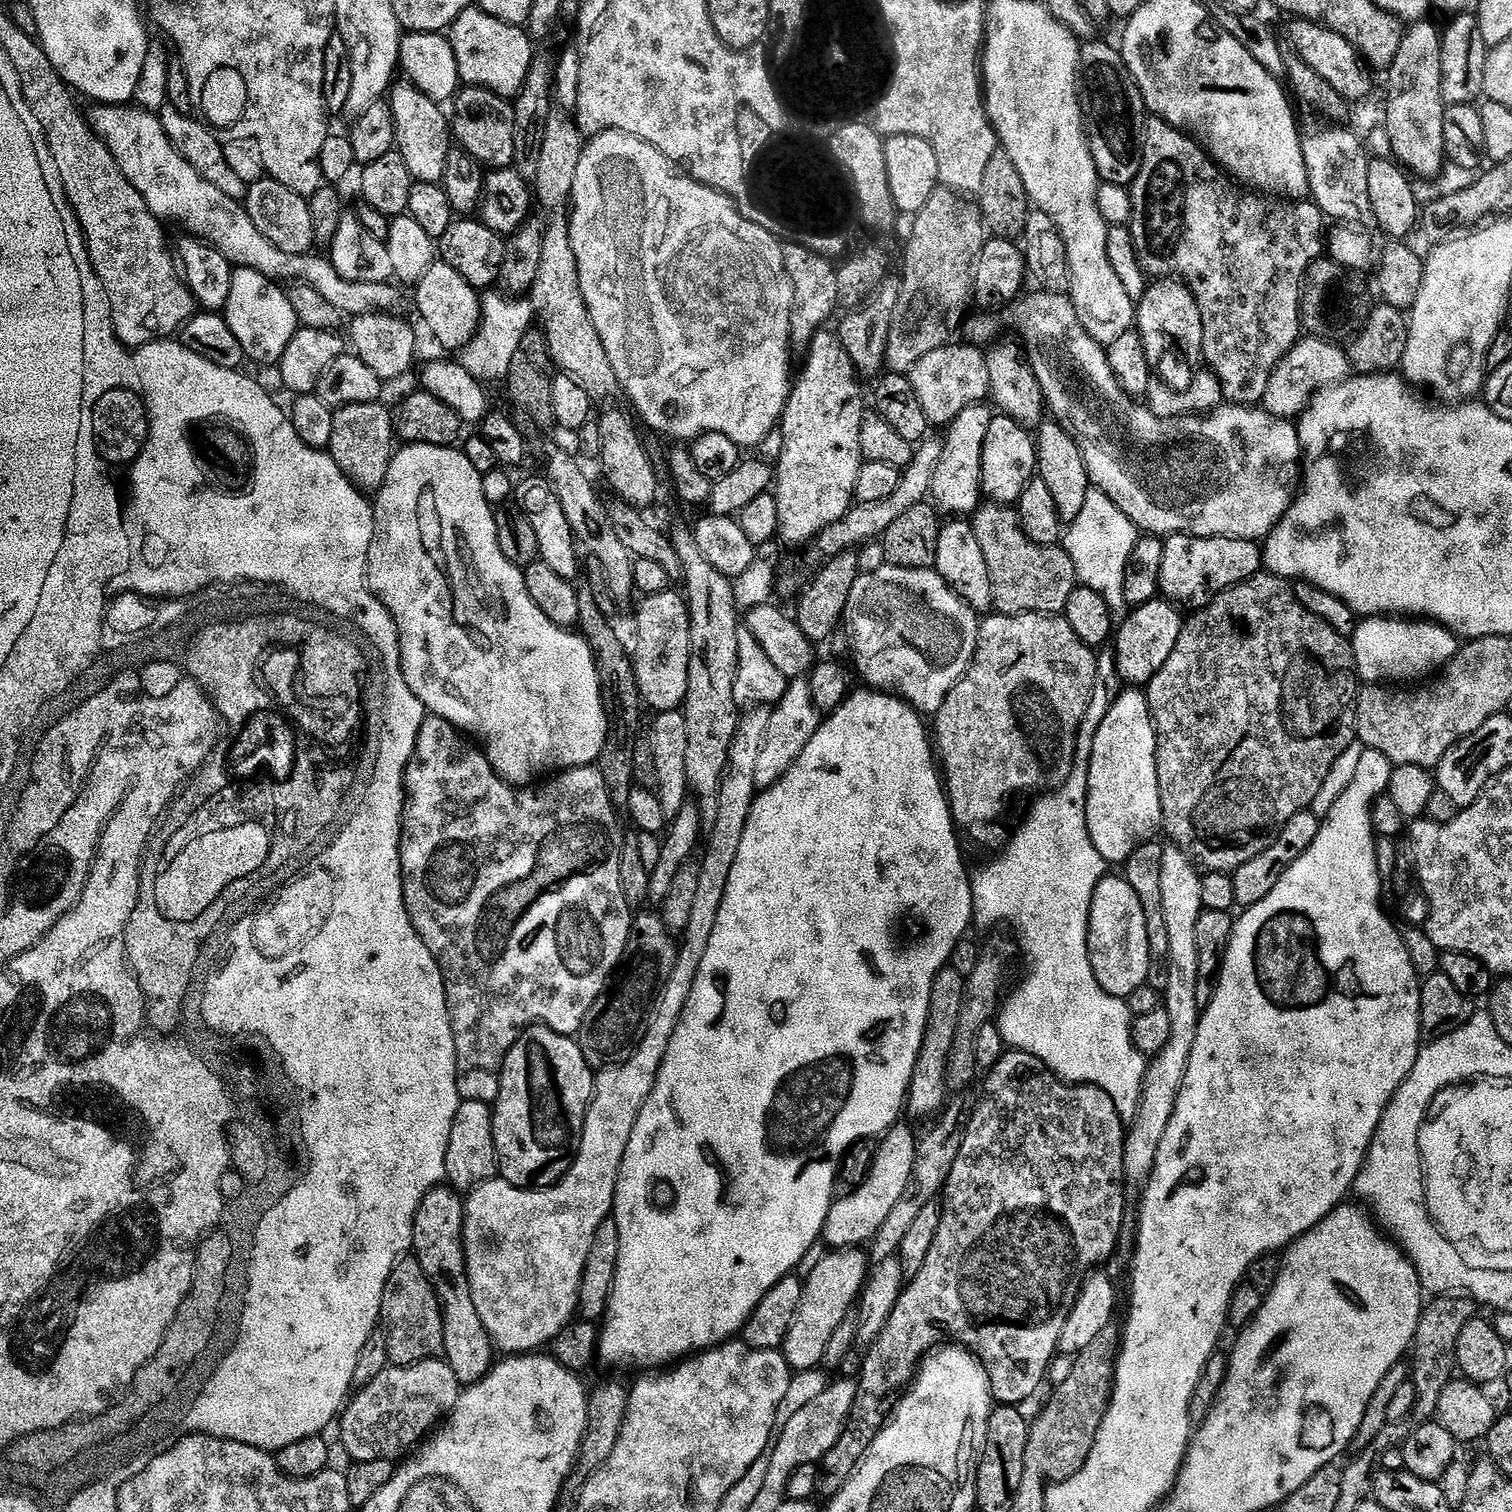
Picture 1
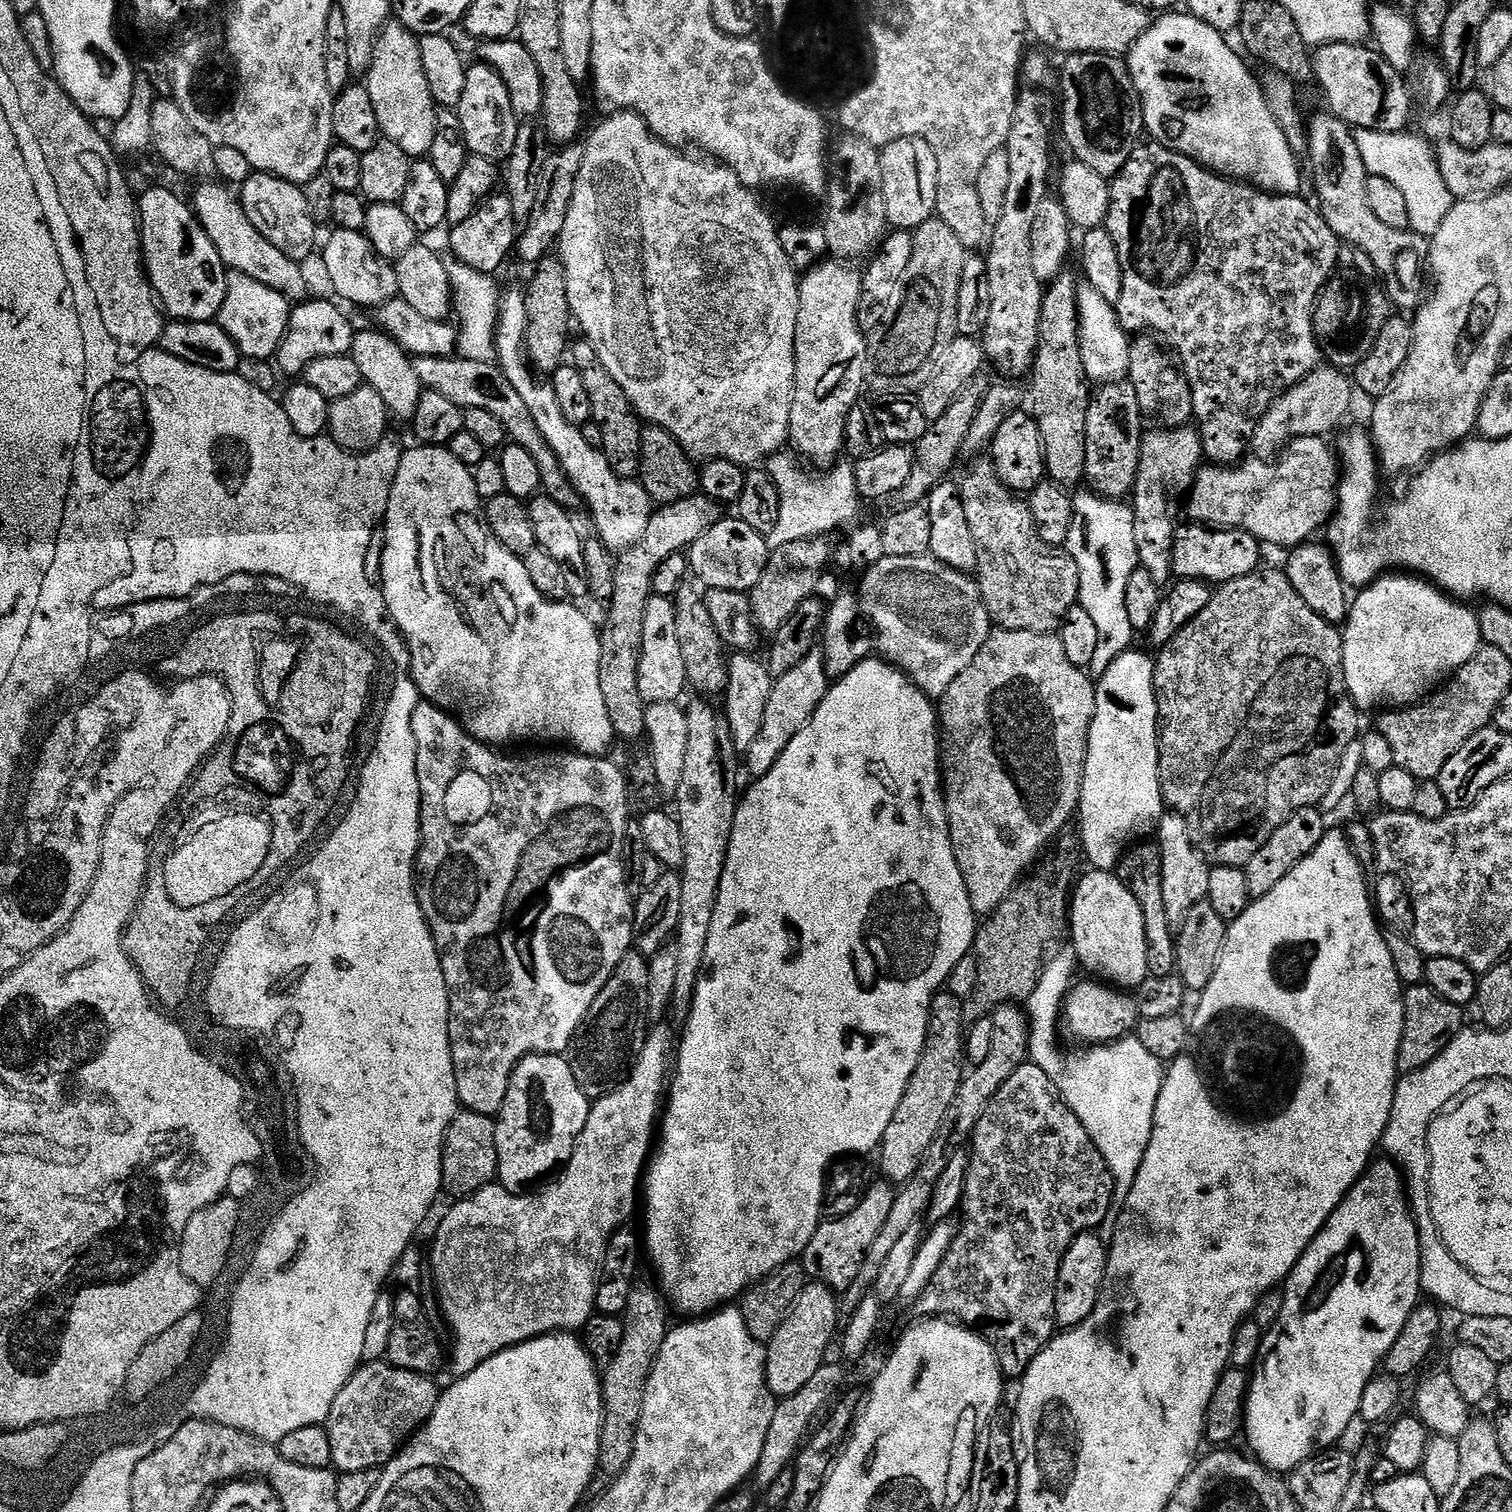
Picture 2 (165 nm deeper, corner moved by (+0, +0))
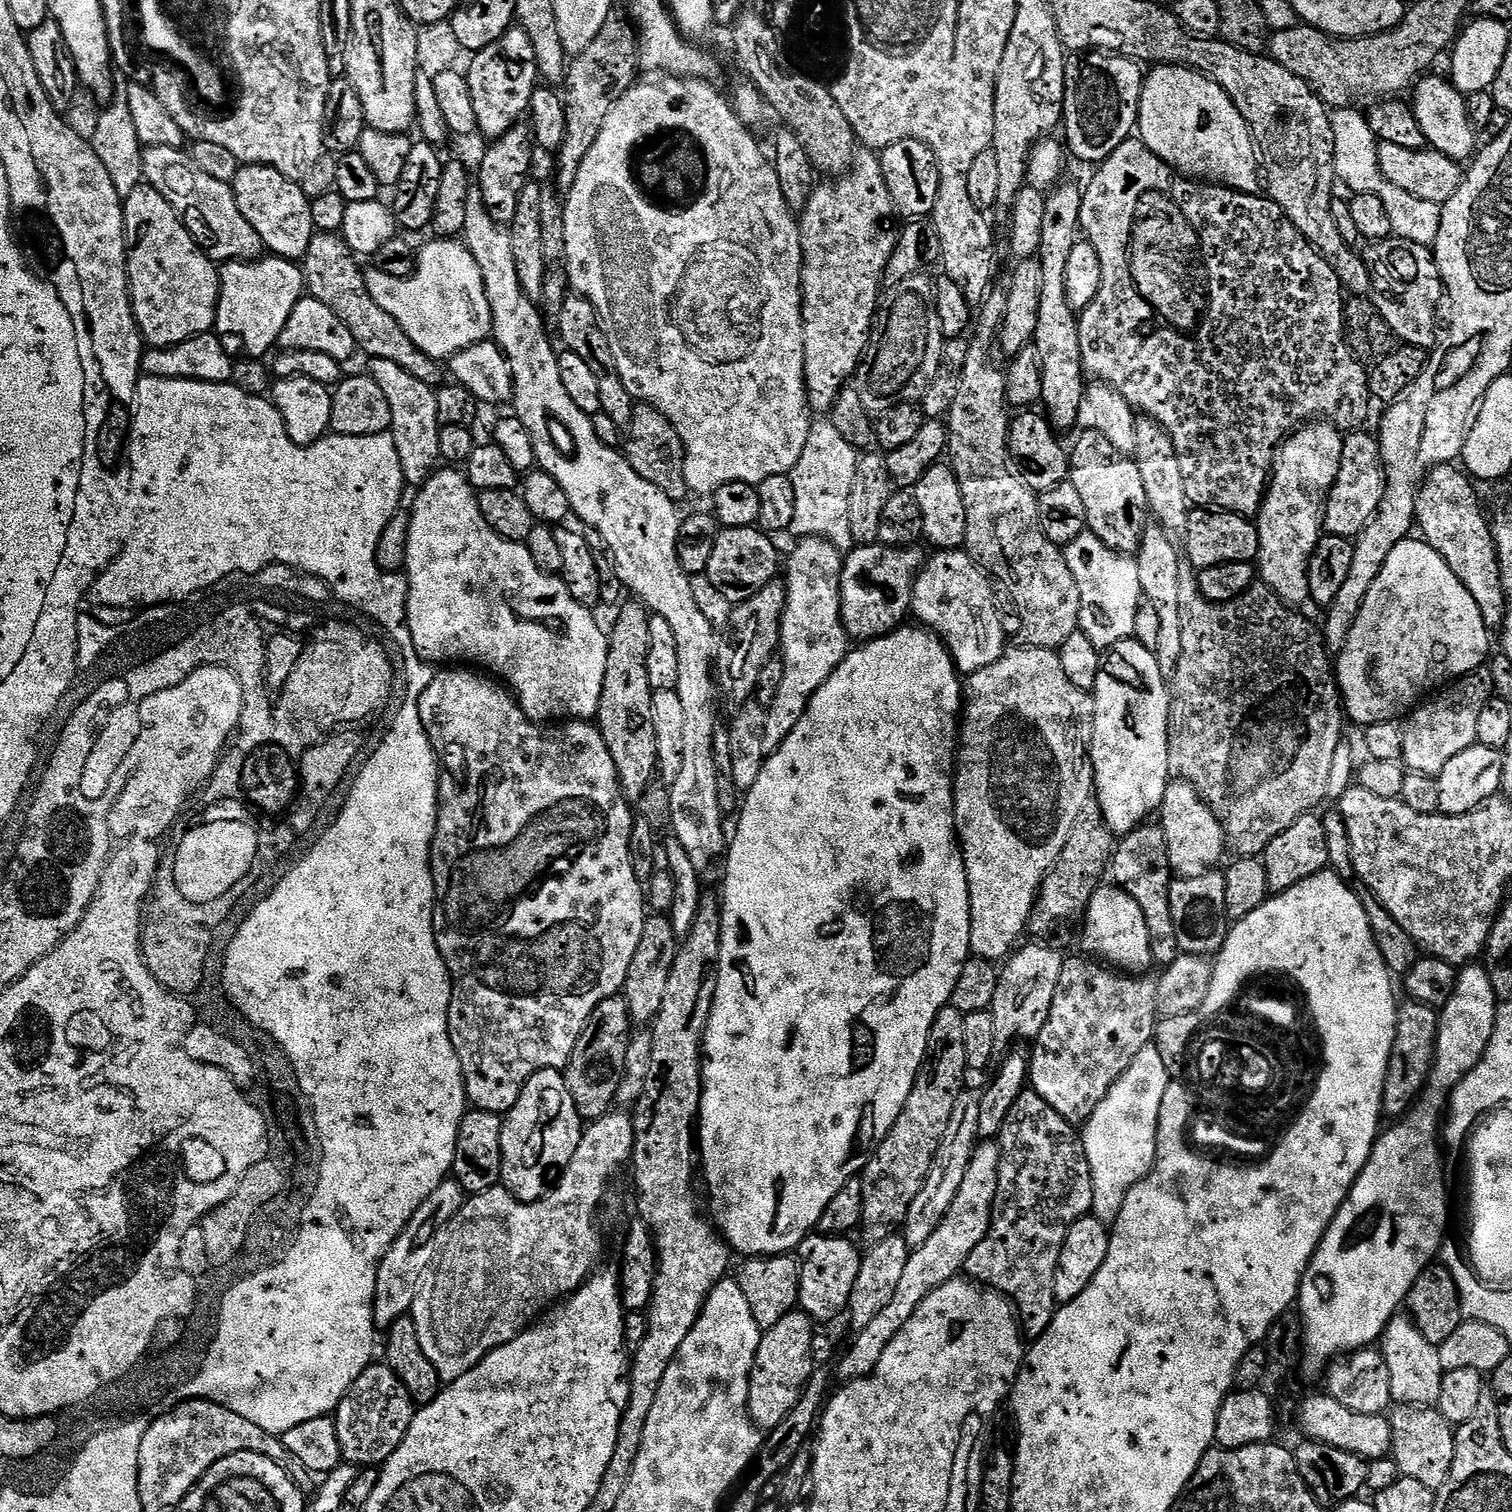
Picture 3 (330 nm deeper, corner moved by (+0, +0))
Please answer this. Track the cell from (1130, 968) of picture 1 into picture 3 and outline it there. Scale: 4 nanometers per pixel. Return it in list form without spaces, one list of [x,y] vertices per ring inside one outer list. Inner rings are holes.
[[[1115,886],[1097,888],[1090,898],[1082,923],[1085,946],[1093,952],[1089,952],[1093,957],[1099,958],[1105,965],[1124,974],[1144,974],[1149,971],[1148,967],[1153,967],[1146,918],[1142,918],[1142,909],[1138,907],[1138,902],[1134,902],[1134,898],[1130,898],[1130,894],[1126,894],[1121,888]]]

